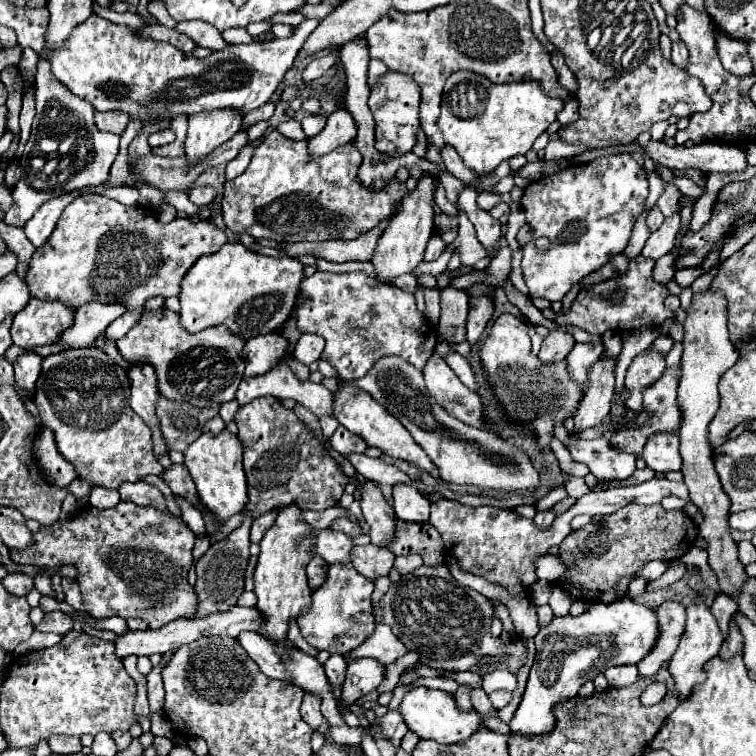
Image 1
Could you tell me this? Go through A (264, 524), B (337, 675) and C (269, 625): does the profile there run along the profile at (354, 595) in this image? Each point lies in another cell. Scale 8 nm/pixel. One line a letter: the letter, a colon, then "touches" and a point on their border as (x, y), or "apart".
A: apart
B: touches (338, 653)
C: touches (309, 605)

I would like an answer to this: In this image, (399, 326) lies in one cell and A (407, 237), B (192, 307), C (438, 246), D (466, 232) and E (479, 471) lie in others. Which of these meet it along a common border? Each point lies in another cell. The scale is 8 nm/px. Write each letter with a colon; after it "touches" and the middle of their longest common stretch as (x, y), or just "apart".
A: touches (379, 279)
B: touches (298, 294)
C: apart
D: apart
E: touches (385, 357)

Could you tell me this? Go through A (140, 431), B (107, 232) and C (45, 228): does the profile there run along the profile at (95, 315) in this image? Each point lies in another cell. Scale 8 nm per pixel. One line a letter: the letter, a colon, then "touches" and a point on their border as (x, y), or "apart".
A: touches (78, 348)
B: touches (102, 302)
C: apart

